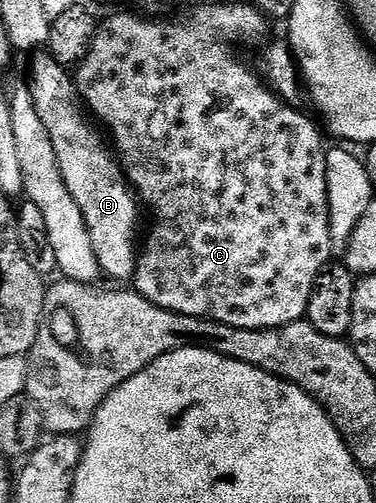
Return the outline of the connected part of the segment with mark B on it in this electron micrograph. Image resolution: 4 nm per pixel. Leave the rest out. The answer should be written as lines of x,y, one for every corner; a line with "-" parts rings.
37,53
32,58
33,76
28,76
27,82
35,113
39,113
44,127
47,128
47,137
51,137
51,145
55,145
55,157
63,173
63,181
75,205
79,205
83,213
83,221
89,230
97,262
101,264
102,272
106,276
132,280
137,269
139,251
139,200
130,187
125,172
121,170
121,164
115,158
110,144
106,140
105,144
101,140
102,132
89,124
90,116
83,106
74,76
48,53

